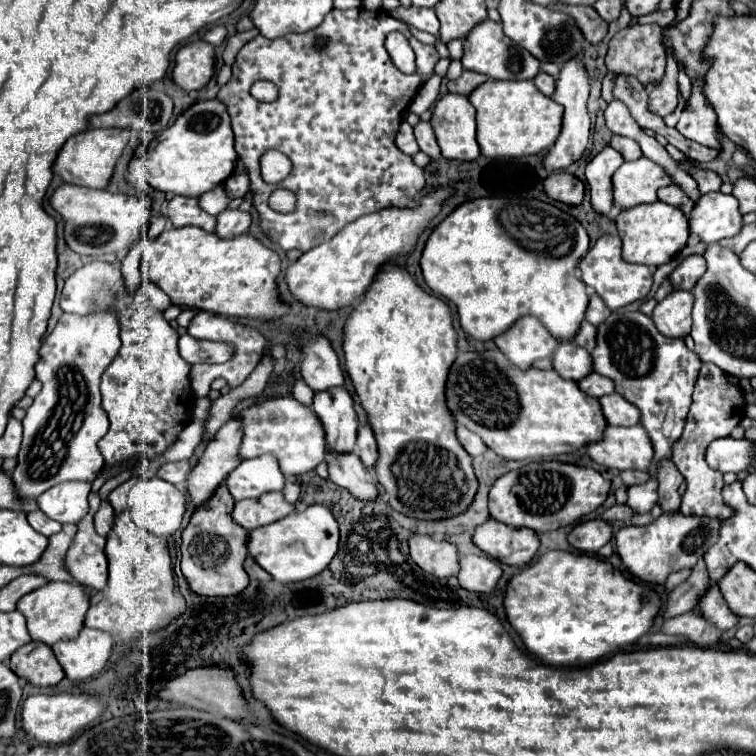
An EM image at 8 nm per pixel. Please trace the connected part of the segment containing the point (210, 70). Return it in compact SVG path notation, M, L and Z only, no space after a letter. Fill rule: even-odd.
M203 39L179 47L173 65L173 81L181 89L203 89L215 73L215 49Z

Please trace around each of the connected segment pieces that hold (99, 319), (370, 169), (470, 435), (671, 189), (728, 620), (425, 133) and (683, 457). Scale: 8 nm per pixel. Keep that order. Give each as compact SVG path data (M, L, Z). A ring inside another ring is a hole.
M115 309L95 311L91 315L63 315L51 335L43 341L41 357L35 365L35 375L43 383L43 389L23 419L21 451L17 455L17 467L11 473L19 499L37 499L47 489L65 481L93 481L105 467L105 459L99 451L99 439L107 433L109 421L101 409L99 379L117 355L119 347L119 315Z
M359 7L359 9L347 9L347 11L333 9L333 11L323 19L323 23L321 23L319 27L315 27L315 29L311 29L311 31L307 31L307 33L291 33L291 35L285 35L285 37L279 37L279 39L263 39L261 35L257 35L253 41L249 41L249 43L239 51L237 61L235 61L235 65L233 65L233 77L231 77L231 81L229 81L227 85L221 87L221 91L217 93L217 99L221 99L221 103L227 105L227 111L229 111L229 115L231 115L231 127L233 127L233 133L235 133L235 151L237 151L237 155L243 159L243 163L245 163L249 175L251 175L249 179L251 179L251 189L255 191L255 197L253 197L255 209L261 213L261 229L267 231L267 235L271 237L273 243L277 243L277 245L279 245L281 249L285 249L285 251L289 251L289 249L309 251L309 249L313 249L315 245L321 245L323 241L331 239L331 237L333 237L339 229L343 229L347 223L359 219L359 217L363 215L363 209L373 209L373 211L375 211L375 209L385 209L385 207L407 207L407 205L413 201L413 197L417 195L417 191L419 191L419 189L423 187L423 183L425 183L425 181L423 181L423 169L417 167L409 155L401 153L401 151L395 147L395 135L397 135L399 125L401 125L401 115L403 115L403 111L409 107L409 103L411 103L411 99L413 99L413 95L415 95L415 91L417 91L417 85L433 75L433 67L435 67L437 61L439 61L439 55L437 55L435 47L433 47L433 45L423 45L423 43L419 43L419 41L411 35L411 31L409 31L409 27L407 27L405 23L401 23L401 21L397 21L397 19L393 19L393 17L387 17L387 11L383 11L383 9L379 9L379 11L365 11L363 7ZM387 31L401 31L401 33L409 39L409 43L411 43L411 47L413 47L413 51L415 51L415 55L417 55L417 73L405 75L405 73L401 73L401 71L393 65L393 61L391 61L391 57L389 57L389 53L385 51L385 45L383 45L383 41L385 41L385 37L387 37ZM317 35L327 35L327 37L329 37L329 45L327 45L325 49L321 49L321 51L315 51L315 47L313 47L313 39L315 39ZM259 79L265 79L265 81L271 81L271 83L277 85L279 95L277 95L275 101L271 101L271 103L261 103L261 101L257 101L255 97L251 97L249 89L251 89L251 85L253 85L255 81L259 81ZM269 149L277 149L277 151L285 153L285 155L291 159L291 163L293 163L291 173L289 173L283 181L279 181L279 183L265 183L265 181L261 179L261 165L259 165L259 161L261 161L263 153L269 151ZM279 187L289 189L289 191L293 191L293 193L297 195L297 211L295 211L295 213L283 215L283 213L275 213L275 211L269 207L269 203L267 203L267 201L269 201L269 195L271 195L275 189L279 189Z
M463 425L457 427L457 439L459 439L459 443L465 447L465 451L467 451L469 455L473 455L473 457L477 457L477 455L481 455L483 451L487 451L487 445L483 443L483 439L479 439L479 435L475 435L473 431L469 431L469 429L463 427Z
M667 185L667 187L659 189L657 195L659 195L659 201L663 201L663 203L667 203L667 205L673 205L673 207L679 207L685 215L689 215L691 209L693 209L691 199L687 199L687 193L685 193L681 187Z
M713 583L711 589L707 589L705 597L699 601L697 611L703 611L705 619L709 623L713 623L719 629L731 629L737 623L737 615L733 615L727 607L727 603L723 603L723 597L719 593L719 587Z
M419 121L417 127L415 127L415 139L417 139L417 145L419 149L429 155L431 159L439 159L441 157L441 149L435 141L435 135L433 135L433 129L427 121Z
M703 363L701 371L699 371L699 379L695 383L695 391L693 391L693 403L689 409L689 417L683 429L683 435L679 437L679 441L673 447L673 463L677 465L677 469L681 471L681 475L685 477L687 489L683 493L681 499L681 507L679 511L683 515L711 515L711 517L719 517L719 519L729 519L735 511L731 511L731 507L727 507L723 503L723 473L711 469L705 461L705 451L707 445L717 439L717 437L727 437L731 435L731 431L741 423L741 419L745 417L745 393L739 385L733 385L727 379L727 373L721 371L719 367L715 367L713 363Z

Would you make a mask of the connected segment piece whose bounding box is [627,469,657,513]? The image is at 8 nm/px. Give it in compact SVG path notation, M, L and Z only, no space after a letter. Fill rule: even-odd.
M651 469L651 481L643 483L643 485L633 485L627 489L629 499L627 505L639 513L647 513L655 501L657 501L657 481L653 477L653 469Z

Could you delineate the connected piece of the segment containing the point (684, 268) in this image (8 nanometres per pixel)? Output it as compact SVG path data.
M689 255L671 275L671 283L673 283L673 289L685 289L685 291L691 291L695 287L695 283L701 279L701 275L705 273L707 269L707 263L703 259L703 255Z

